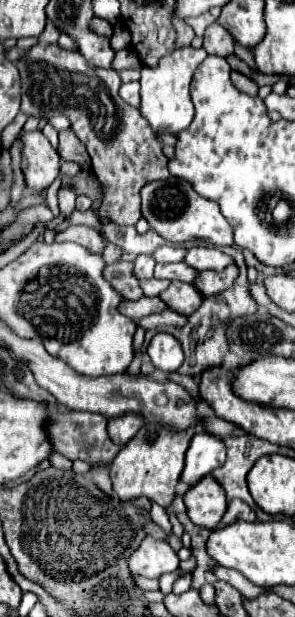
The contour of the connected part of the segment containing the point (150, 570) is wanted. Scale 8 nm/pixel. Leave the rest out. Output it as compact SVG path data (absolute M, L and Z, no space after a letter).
M146 536L140 548L130 556L128 564L132 574L140 574L144 578L160 578L166 572L178 570L180 558L166 542Z

